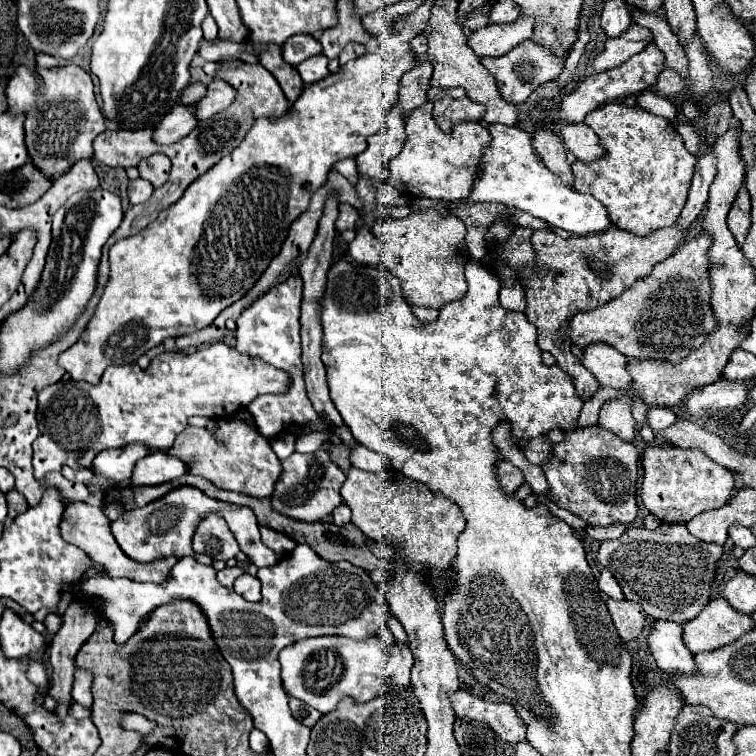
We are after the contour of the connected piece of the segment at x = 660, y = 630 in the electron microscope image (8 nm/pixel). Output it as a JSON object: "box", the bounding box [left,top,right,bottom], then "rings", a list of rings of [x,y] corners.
{"box":[647,621,695,675],"rings":[[[657,621],[647,641],[661,671],[695,675],[695,659],[683,643],[683,627],[679,623]]]}

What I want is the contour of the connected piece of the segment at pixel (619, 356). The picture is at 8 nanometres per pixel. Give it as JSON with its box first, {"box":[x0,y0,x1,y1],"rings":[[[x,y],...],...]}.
{"box":[581,343,631,389],"rings":[[[591,343],[583,349],[581,365],[595,375],[601,387],[627,389],[631,385],[631,377],[625,371],[625,363],[627,357],[607,343]]]}

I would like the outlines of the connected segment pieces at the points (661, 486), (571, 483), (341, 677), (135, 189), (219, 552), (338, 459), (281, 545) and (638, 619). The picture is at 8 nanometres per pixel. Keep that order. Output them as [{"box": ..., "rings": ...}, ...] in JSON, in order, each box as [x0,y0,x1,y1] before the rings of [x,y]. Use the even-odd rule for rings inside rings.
[{"box":[643,445,733,523],"rings":[[[649,445],[643,451],[643,505],[663,523],[687,523],[695,515],[719,509],[729,501],[733,491],[733,473],[715,465],[707,455],[695,449],[671,445]]]},{"box":[541,425,639,527],"rings":[[[593,425],[563,433],[563,441],[551,445],[549,459],[541,465],[549,491],[547,497],[559,507],[581,517],[587,525],[609,527],[613,523],[629,525],[637,515],[637,473],[639,451],[611,431]],[[601,495],[601,497],[597,497]]]},{"box":[279,635,389,713],"rings":[[[339,635],[311,637],[297,641],[279,653],[281,679],[287,695],[305,701],[321,713],[329,713],[345,695],[351,695],[361,703],[375,699],[383,687],[387,657],[389,649],[377,635],[361,641]]]},{"box":[129,177,153,205],"rings":[[[137,177],[129,183],[129,201],[133,205],[145,203],[151,197],[151,193],[153,193],[153,187],[151,187],[151,183],[147,183],[147,179]]]},{"box":[193,515,239,561],"rings":[[[209,515],[193,535],[193,551],[205,553],[211,559],[229,561],[239,553],[239,543],[219,515]]]},{"box":[321,443,351,471],"rings":[[[333,443],[329,445],[329,447],[325,447],[325,445],[321,445],[323,449],[327,449],[329,453],[331,453],[331,459],[343,469],[343,471],[347,471],[349,467],[351,467],[351,461],[349,461],[349,449],[347,449],[347,445],[339,445],[339,447],[335,447]]]},{"box":[261,527,297,555],"rings":[[[261,527],[261,541],[263,541],[271,551],[275,551],[277,555],[287,555],[287,553],[297,545],[291,537],[287,537],[287,535],[283,535],[283,533],[277,533],[277,531],[269,529],[269,527]]]},{"box":[607,599,645,641],"rings":[[[609,599],[607,601],[613,625],[617,627],[619,635],[623,641],[631,641],[637,639],[645,627],[645,611],[643,607],[639,607],[637,603],[631,603],[627,599],[623,601],[615,601]]]}]

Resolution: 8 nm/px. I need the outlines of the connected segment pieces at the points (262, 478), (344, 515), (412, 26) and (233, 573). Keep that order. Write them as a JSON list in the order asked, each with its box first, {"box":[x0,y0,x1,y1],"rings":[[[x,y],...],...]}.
[{"box":[169,419,281,497],"rings":[[[219,419],[219,427],[215,433],[205,427],[187,425],[175,439],[169,455],[183,459],[187,463],[187,471],[197,477],[205,477],[219,489],[229,491],[251,491],[245,495],[251,497],[269,497],[273,493],[275,479],[281,475],[281,461],[269,445],[269,439],[259,435],[255,427],[237,419]]]},{"box":[333,503,351,525],"rings":[[[341,503],[339,507],[335,507],[335,511],[333,511],[333,523],[335,525],[345,525],[345,523],[349,523],[349,519],[351,519],[351,509],[345,505],[345,503]]]},{"box":[59,1,431,385],"rings":[[[425,1],[413,13],[397,19],[391,35],[377,37],[379,47],[375,53],[365,53],[343,65],[337,75],[327,75],[319,83],[305,87],[283,117],[255,121],[237,151],[231,151],[213,169],[191,183],[185,195],[171,205],[171,209],[159,213],[159,219],[155,219],[151,227],[111,245],[109,283],[79,341],[59,355],[59,367],[75,381],[97,385],[105,367],[133,363],[169,337],[199,331],[211,325],[225,307],[239,301],[279,253],[289,225],[307,209],[311,195],[327,181],[333,163],[365,151],[367,139],[383,129],[387,111],[395,105],[399,79],[417,63],[417,55],[409,43],[421,27],[427,25],[429,13],[431,1]]]},{"box":[217,565,243,587],"rings":[[[233,565],[233,567],[225,567],[225,569],[217,571],[217,579],[219,579],[219,583],[221,583],[221,585],[231,587],[231,585],[233,585],[233,581],[235,581],[241,573],[243,573],[243,569],[241,569],[241,567],[237,567],[237,565]]]}]

